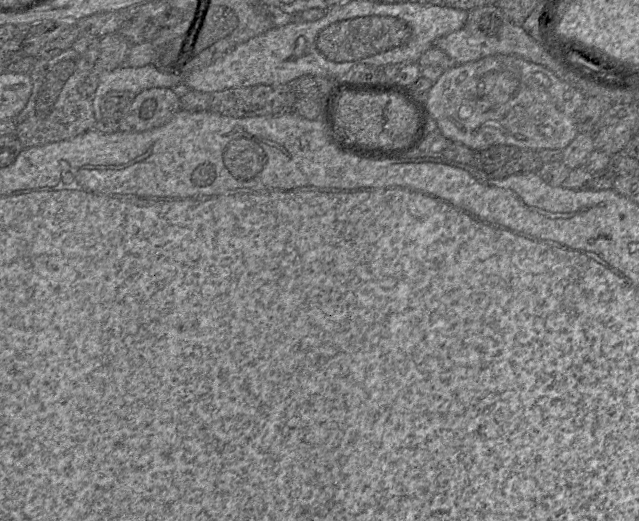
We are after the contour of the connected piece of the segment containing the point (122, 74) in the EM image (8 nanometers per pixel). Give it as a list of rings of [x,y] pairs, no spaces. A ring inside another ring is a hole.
[[[148,64],[142,67],[128,67],[128,66],[120,66],[114,70],[108,70],[108,71],[98,71],[98,78],[99,78],[99,83],[96,91],[94,92],[94,95],[91,99],[91,105],[92,105],[92,110],[94,113],[95,120],[98,121],[102,118],[101,112],[100,112],[100,102],[102,97],[107,94],[110,91],[126,91],[130,92],[134,95],[147,90],[151,88],[171,88],[174,90],[177,90],[179,94],[181,95],[181,92],[184,90],[190,90],[187,88],[184,88],[183,84],[183,76],[181,74],[171,74],[171,73],[166,73],[158,70],[154,65]]]

